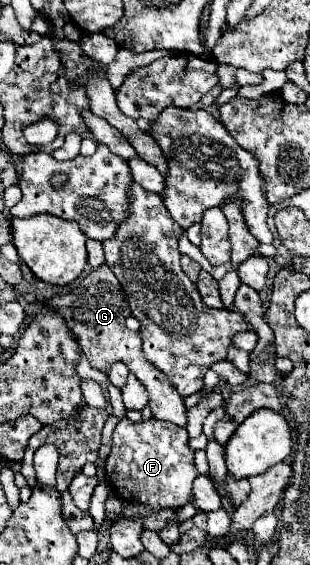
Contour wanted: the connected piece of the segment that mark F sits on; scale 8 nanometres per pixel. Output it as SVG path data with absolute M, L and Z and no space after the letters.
M123 417L113 431L113 449L111 449L111 455L107 457L107 483L109 483L111 491L125 501L135 501L153 511L161 511L167 507L179 509L193 501L191 487L193 487L193 479L197 477L197 469L193 465L193 455L195 455L195 451L189 451L189 435L183 427L165 423L159 419L131 423L127 417Z

